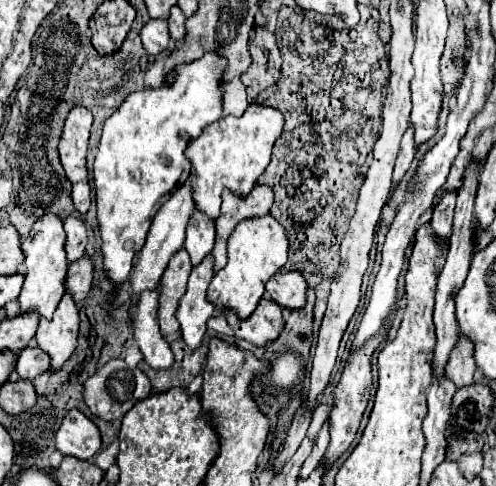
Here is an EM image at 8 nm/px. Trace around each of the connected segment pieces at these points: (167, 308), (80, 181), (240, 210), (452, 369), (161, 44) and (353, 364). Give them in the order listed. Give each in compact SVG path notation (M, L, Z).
M180 249L172 259L170 265L166 267L162 275L162 293L160 293L160 309L158 309L158 319L160 319L160 331L164 337L174 335L180 331L176 311L178 303L186 293L186 283L192 271L190 257L184 249Z
M74 107L64 123L60 137L60 159L66 177L72 181L72 199L78 213L86 213L90 207L90 181L86 169L86 149L92 127L92 113L84 107Z
M256 185L244 197L232 193L230 189L224 189L220 217L216 219L218 221L218 237L216 237L216 245L212 249L214 271L218 271L226 265L228 237L232 235L238 221L254 217L254 215L266 215L270 211L272 203L274 203L274 191L268 185Z
M458 333L458 345L450 353L450 359L446 365L446 377L460 389L460 387L472 385L474 371L476 371L476 365L474 365L470 341L466 341L466 337L462 337L462 333Z
M150 19L142 31L142 45L150 55L158 55L168 47L170 33L168 33L168 21L166 19Z
M386 323L386 329L374 337L374 341L368 341L358 353L350 355L348 357L348 365L344 367L344 373L342 373L342 379L338 383L338 387L334 389L334 395L338 397L338 409L334 409L334 417L330 417L330 447L324 455L324 467L330 469L332 463L348 451L350 443L354 441L356 437L356 431L360 427L360 421L362 421L362 415L364 415L364 409L366 409L366 403L368 403L368 397L370 397L370 387L372 387L372 373L370 373L370 357L372 353L376 351L376 347L380 347L380 343L386 339L386 333L388 333L388 323Z

